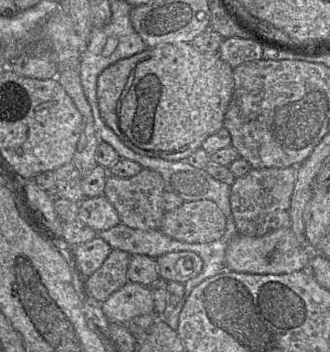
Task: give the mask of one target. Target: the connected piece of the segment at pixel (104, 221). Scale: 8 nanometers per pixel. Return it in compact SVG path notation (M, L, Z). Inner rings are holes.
M104 196L86 197L79 202L77 219L96 232L108 230L120 224L116 209Z

